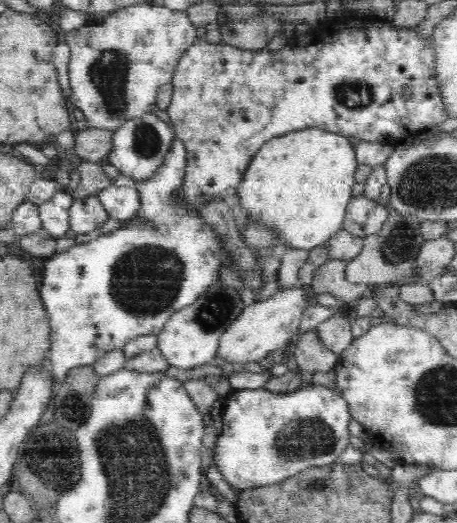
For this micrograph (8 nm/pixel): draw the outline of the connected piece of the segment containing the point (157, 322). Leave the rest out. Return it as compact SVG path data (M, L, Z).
M176 139L170 152L166 154L163 165L150 178L135 181L142 200L142 218L148 220L152 226L132 224L124 230L74 245L61 253L56 252L56 238L49 236L43 229L20 239L21 249L28 254L33 257L48 257L40 279L40 296L49 318L51 347L47 364L51 366L53 380L52 398L46 406L46 412L42 414L42 423L55 422L53 400L70 369L92 365L106 354L122 349L133 338L147 334L157 335L172 314L194 304L218 280L220 264L230 264L232 253L224 245L222 235L209 224L202 224L202 220L196 216L198 211L192 212L184 206L180 208L174 202L176 192L181 192L180 195L184 197L182 188L186 168L186 147L182 141Z

